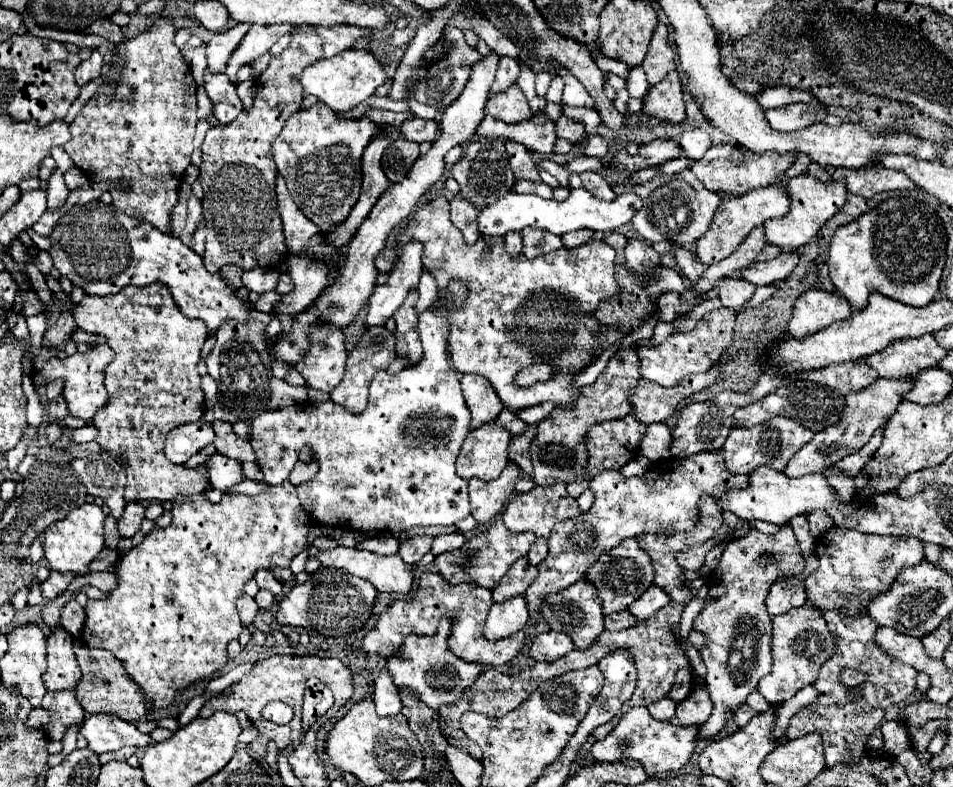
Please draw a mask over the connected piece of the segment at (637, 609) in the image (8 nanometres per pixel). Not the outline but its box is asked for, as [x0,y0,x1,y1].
[629,585,671,621]

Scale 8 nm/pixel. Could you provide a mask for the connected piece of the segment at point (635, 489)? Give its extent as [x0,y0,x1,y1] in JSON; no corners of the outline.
[525,451,747,615]

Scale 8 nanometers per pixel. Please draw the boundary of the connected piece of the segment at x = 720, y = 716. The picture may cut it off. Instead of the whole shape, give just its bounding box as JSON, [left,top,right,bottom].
[693,525,803,739]

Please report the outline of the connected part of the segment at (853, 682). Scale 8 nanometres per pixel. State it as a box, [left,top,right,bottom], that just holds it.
[841,669,867,687]

